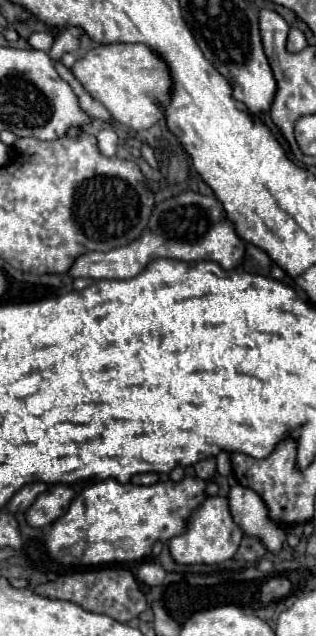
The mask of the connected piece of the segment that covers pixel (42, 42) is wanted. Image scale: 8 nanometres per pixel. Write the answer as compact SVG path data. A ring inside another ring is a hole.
M46 30L43 31L43 33L33 33L27 41L31 48L49 53L54 42L55 33L54 30Z

